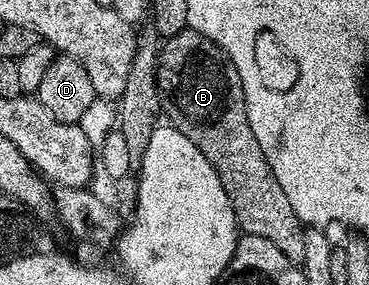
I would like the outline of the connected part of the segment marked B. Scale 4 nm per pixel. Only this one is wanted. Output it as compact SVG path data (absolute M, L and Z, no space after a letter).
M192 29L168 36L159 52L157 85L164 118L211 161L231 201L238 228L246 235L267 237L275 249L301 265L307 252L307 227L295 217L287 193L275 181L275 173L271 173L255 133L251 133L243 85L235 65L215 41Z

